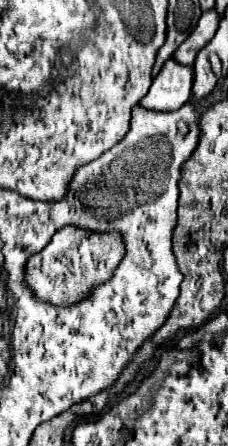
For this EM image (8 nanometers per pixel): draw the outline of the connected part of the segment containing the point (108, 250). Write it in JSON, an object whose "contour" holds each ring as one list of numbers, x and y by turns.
{"contour":[[66,226,52,236,44,250,28,260,26,282,34,290,36,298,56,306,70,306,72,302,78,302,86,292,90,292,92,286,108,280,112,270,122,260,122,254,124,244,120,234,98,234,76,226]]}

